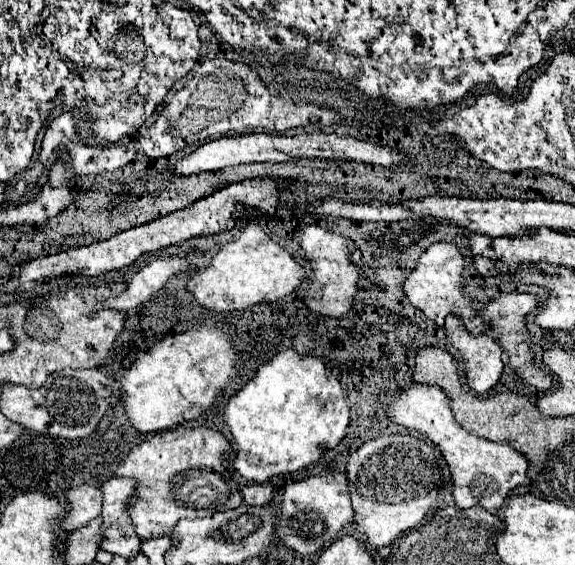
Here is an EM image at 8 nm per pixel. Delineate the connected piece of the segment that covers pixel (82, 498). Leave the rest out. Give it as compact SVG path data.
M81 485L75 489L69 489L65 493L67 499L67 515L59 519L59 527L63 531L71 531L77 527L83 527L91 519L99 517L101 513L101 493L97 485Z

